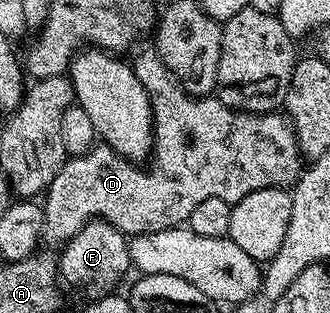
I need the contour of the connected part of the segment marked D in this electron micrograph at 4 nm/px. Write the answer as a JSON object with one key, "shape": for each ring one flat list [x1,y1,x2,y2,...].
{"shape":[[147,47,144,53,136,55,135,61,138,75,151,96,151,112,155,119,153,156,144,167,127,161,117,151,99,143,89,152,64,161,61,171,57,171,53,183,45,191,47,201,43,205,43,219,48,242,70,241,92,219,106,219,125,235,173,229,186,223,204,199,220,197,234,203,253,191,291,187,299,180,305,168,305,158,299,151,295,129,282,112,242,113,240,109,231,109,221,103,218,96,194,97,180,85,169,67,165,67,154,48]]}

